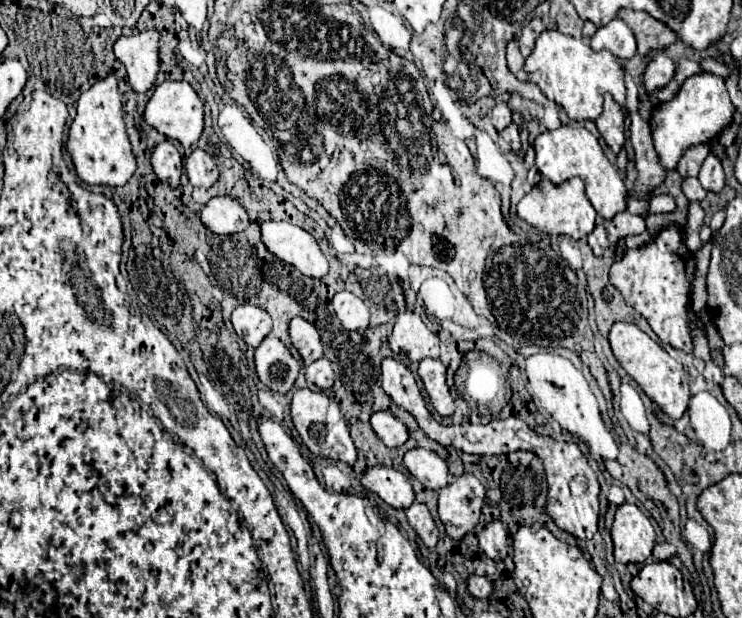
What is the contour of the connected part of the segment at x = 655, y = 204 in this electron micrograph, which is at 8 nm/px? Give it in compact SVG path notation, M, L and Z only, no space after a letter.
M667 194L661 196L653 196L649 200L649 212L651 214L661 214L661 212L673 212L675 210L675 200Z

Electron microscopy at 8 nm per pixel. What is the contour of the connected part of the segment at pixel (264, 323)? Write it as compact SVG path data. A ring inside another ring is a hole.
M251 304L237 306L231 314L231 322L237 336L243 338L245 344L251 348L257 348L263 342L263 338L271 332L269 314L263 308L257 308Z

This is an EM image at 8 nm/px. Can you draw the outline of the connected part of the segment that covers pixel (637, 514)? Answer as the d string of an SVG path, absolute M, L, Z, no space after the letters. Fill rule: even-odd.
M621 504L611 528L615 560L621 564L645 564L655 546L655 528L635 504Z

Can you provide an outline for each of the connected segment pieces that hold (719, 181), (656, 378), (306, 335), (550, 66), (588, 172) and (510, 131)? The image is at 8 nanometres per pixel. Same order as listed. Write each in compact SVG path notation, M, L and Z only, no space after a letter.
M709 152L709 156L705 158L705 162L701 166L699 182L709 192L719 192L725 186L725 172L723 172L721 160L713 152Z
M615 322L609 332L609 342L613 348L615 358L619 364L633 376L633 380L641 386L641 390L659 404L659 408L669 418L681 418L689 404L689 382L685 376L683 366L673 360L655 340L651 340L639 326L627 324L627 322Z
M293 318L289 322L289 338L291 338L291 344L297 348L297 352L301 354L305 366L309 366L311 362L315 362L323 356L321 336L319 336L317 328L313 324L309 324L307 320Z
M551 28L537 38L531 56L525 60L525 72L549 100L555 100L559 106L563 106L571 120L597 120L603 112L605 92L609 92L621 106L623 114L627 114L623 64L609 50L593 52L591 46L587 46L583 40L565 36L559 30Z
M559 126L557 130L547 130L539 134L533 142L535 148L535 164L539 172L549 178L555 184L565 182L567 178L579 176L585 182L585 196L593 204L599 216L611 220L617 212L627 210L625 194L627 188L619 176L619 172L611 166L611 162L605 158L603 148L599 146L597 138L585 130L585 128L571 128L571 126Z
M511 124L509 128L505 128L505 130L501 132L501 136L511 144L511 148L513 148L515 152L519 150L521 142L519 142L519 130L517 130L517 126L515 126L515 124Z

